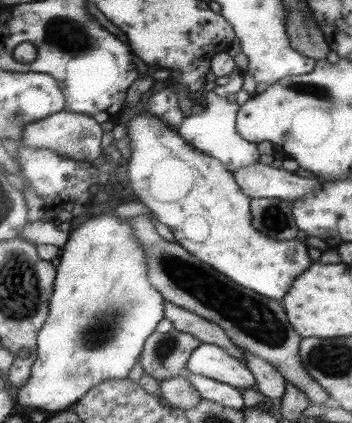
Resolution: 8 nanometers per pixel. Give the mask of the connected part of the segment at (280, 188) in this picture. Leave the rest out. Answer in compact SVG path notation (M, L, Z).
M259 161L247 167L241 167L231 173L235 177L235 183L243 193L247 193L251 199L281 199L281 201L293 201L303 195L307 195L315 185L319 185L319 179L301 179L293 173L287 173L283 169L273 169L271 165L261 165Z

